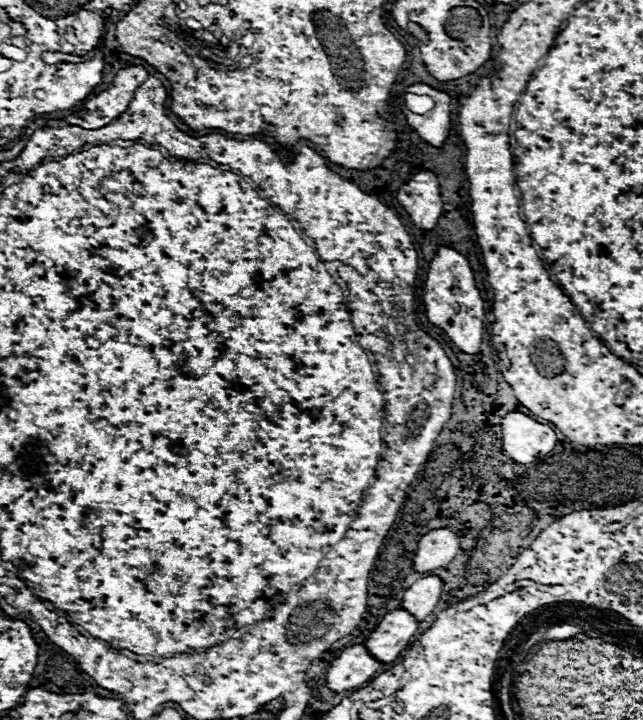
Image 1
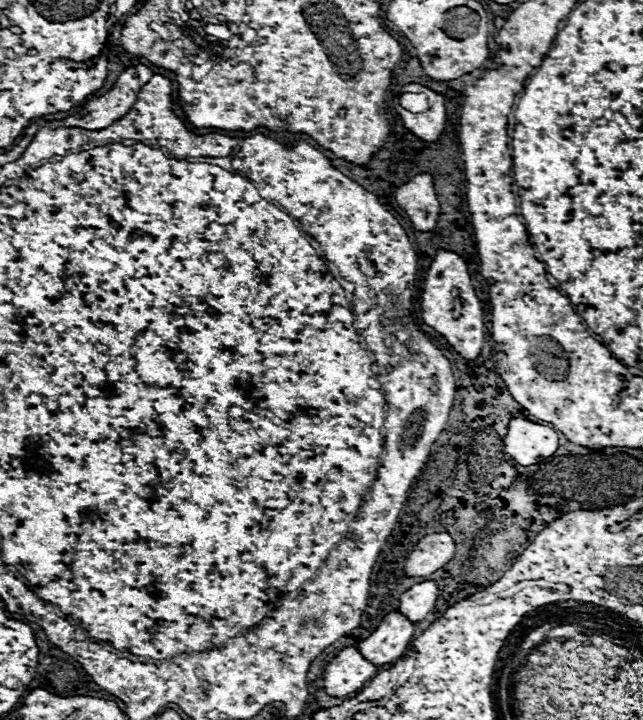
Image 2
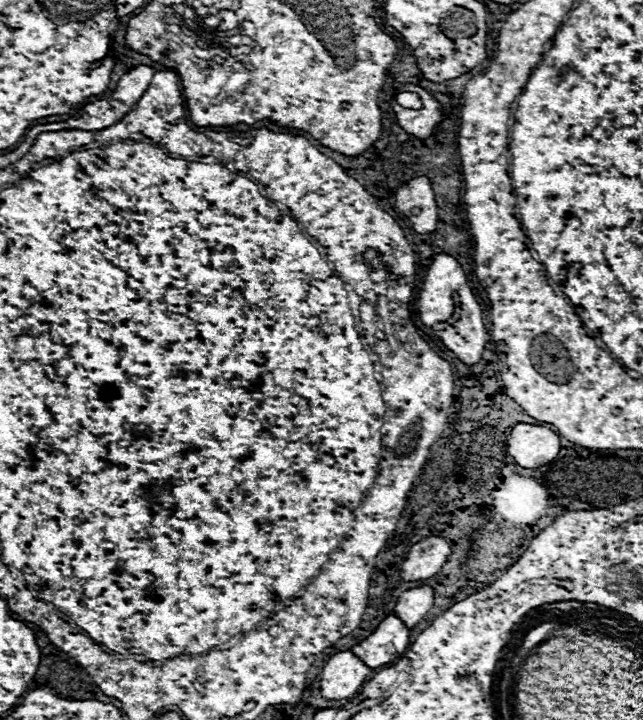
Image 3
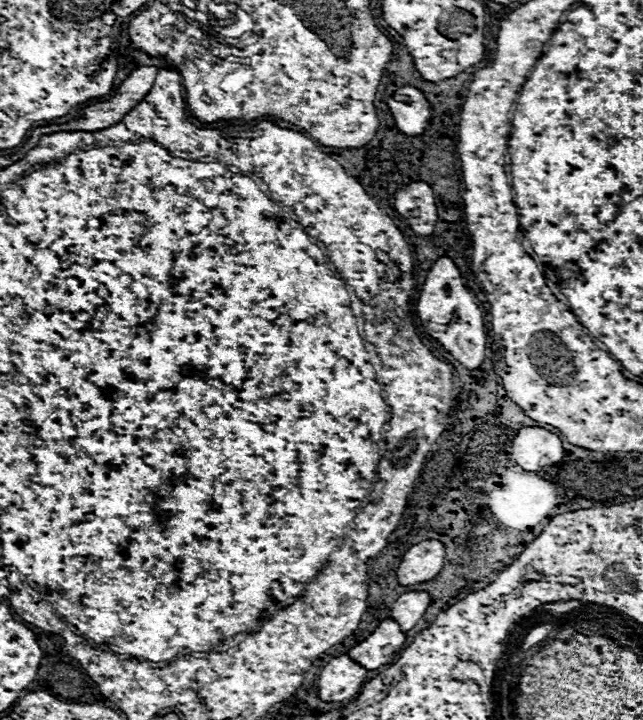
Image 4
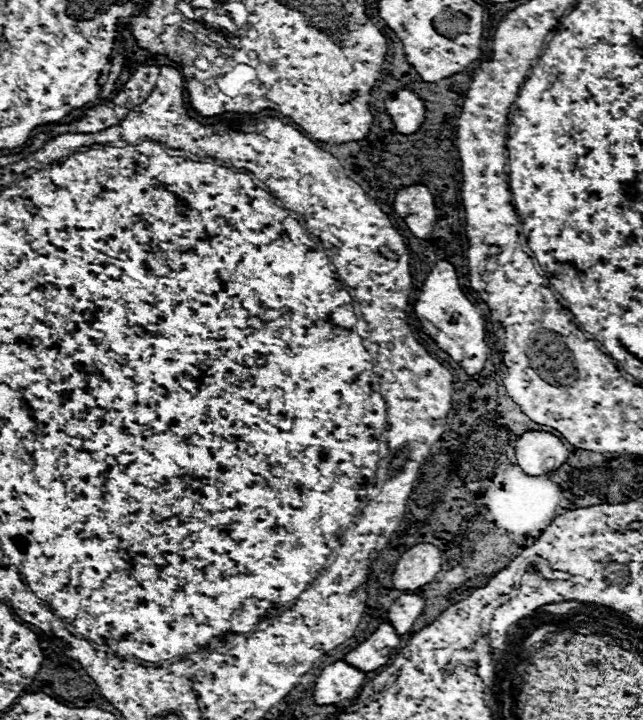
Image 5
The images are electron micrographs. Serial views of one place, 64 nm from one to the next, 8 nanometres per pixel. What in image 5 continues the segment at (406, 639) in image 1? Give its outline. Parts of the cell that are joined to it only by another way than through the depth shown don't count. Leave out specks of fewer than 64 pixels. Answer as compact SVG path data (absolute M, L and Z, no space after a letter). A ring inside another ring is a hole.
M382 622L378 630L368 640L364 640L358 648L348 652L344 660L362 672L372 672L394 658L398 644L400 644L400 636L392 628L392 624Z

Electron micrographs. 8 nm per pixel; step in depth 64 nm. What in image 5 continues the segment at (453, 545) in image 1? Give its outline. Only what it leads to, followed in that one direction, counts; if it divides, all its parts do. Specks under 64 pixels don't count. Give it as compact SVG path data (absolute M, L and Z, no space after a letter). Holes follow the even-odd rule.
M416 544L396 564L392 582L396 590L416 590L436 578L442 564L442 552L434 544Z

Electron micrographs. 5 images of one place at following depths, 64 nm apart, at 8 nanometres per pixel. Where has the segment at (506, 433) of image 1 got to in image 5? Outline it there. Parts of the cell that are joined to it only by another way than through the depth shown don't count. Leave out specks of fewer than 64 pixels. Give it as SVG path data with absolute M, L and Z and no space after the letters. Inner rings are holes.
M528 430L516 440L518 466L528 476L540 476L556 470L568 458L568 450L562 440L550 432Z

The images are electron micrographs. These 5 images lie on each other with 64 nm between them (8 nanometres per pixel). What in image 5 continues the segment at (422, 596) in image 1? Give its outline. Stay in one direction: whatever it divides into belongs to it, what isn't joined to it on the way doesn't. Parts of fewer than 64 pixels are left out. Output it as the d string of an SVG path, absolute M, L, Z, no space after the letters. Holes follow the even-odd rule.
M402 594L388 610L388 622L396 628L396 632L400 636L404 636L412 624L416 622L416 618L424 612L426 600L418 594Z

